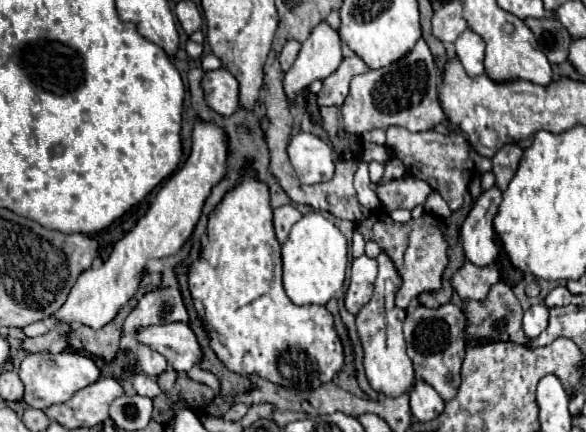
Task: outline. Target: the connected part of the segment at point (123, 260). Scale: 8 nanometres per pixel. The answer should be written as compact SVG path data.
M198 121L192 133L192 151L186 163L166 179L166 183L156 193L156 199L150 205L148 213L140 217L136 227L114 245L108 261L102 263L98 269L84 271L78 277L66 303L54 313L54 319L66 321L70 325L78 323L88 325L92 329L100 329L106 323L110 323L116 317L118 309L134 297L146 261L156 257L168 257L180 251L180 247L190 237L194 225L200 219L202 205L210 195L210 189L224 177L224 173L226 173L224 133L214 123Z

